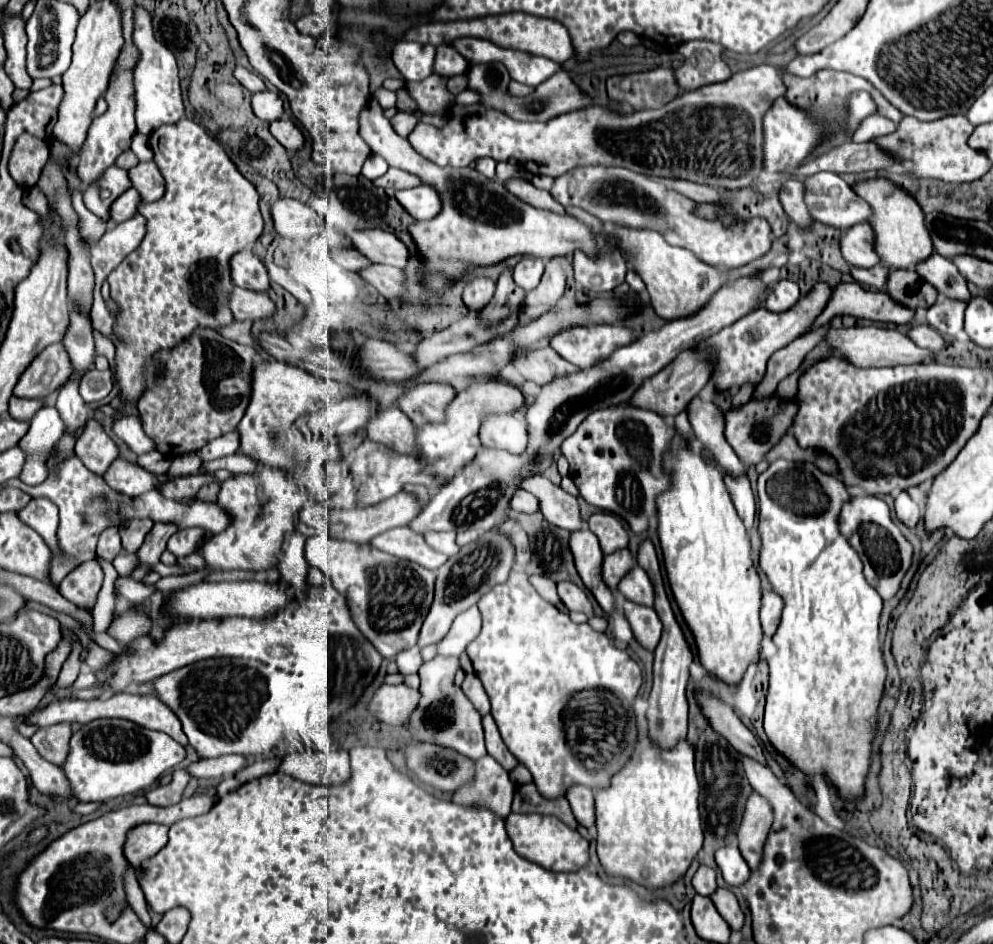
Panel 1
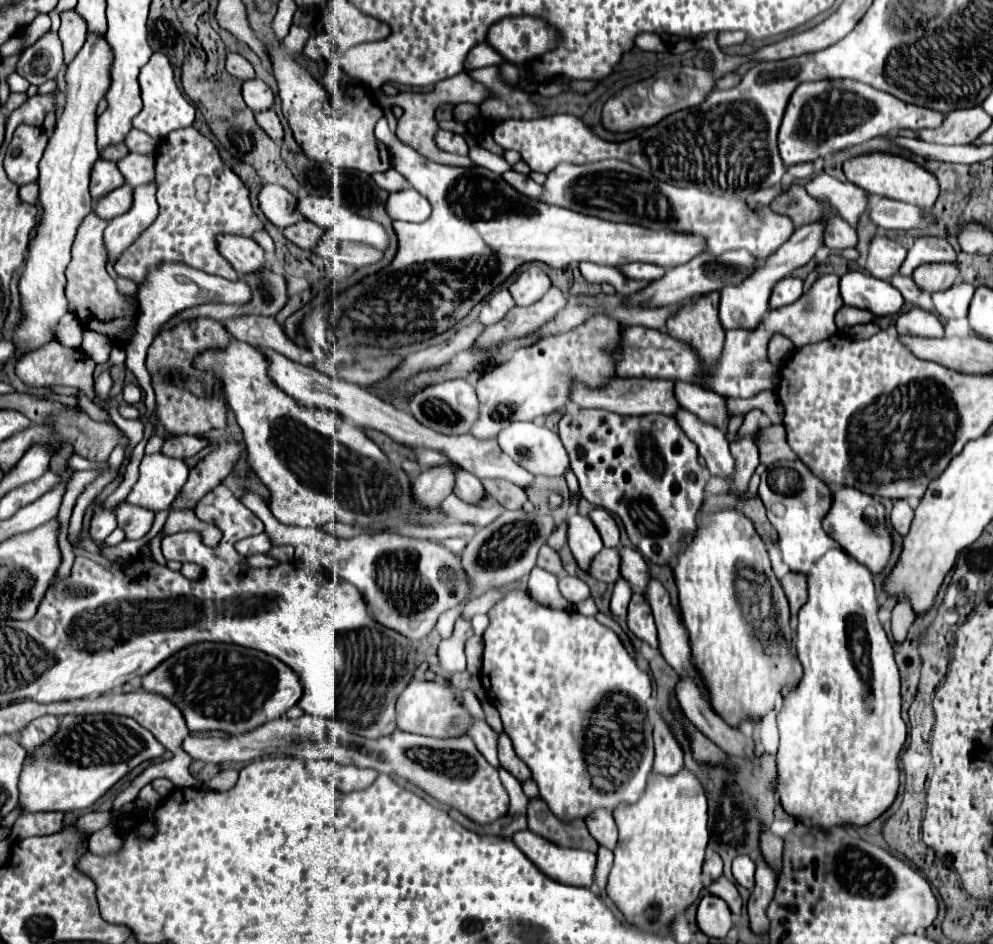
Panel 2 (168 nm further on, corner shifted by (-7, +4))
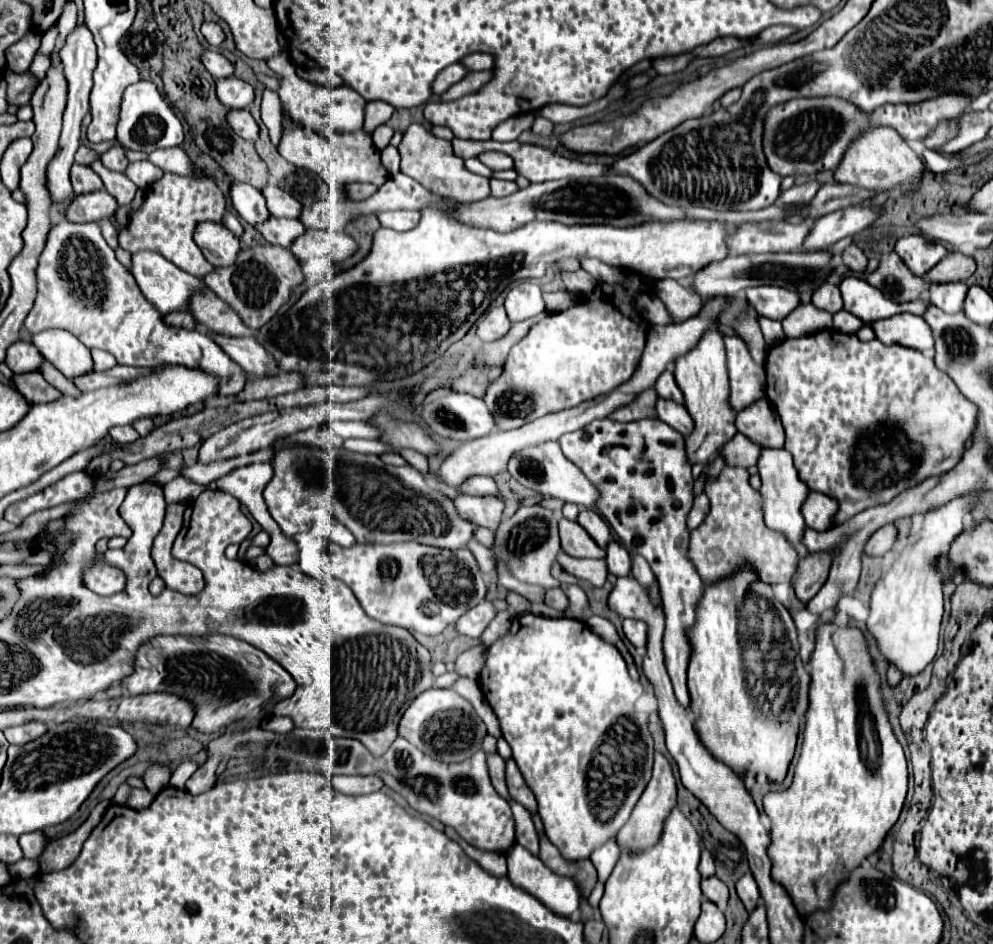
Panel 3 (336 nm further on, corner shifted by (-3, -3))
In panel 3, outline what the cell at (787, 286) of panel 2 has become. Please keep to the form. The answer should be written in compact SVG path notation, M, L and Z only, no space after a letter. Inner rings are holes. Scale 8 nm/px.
M777 286L749 288L745 290L745 298L757 310L757 314L773 320L783 320L799 306L799 294Z

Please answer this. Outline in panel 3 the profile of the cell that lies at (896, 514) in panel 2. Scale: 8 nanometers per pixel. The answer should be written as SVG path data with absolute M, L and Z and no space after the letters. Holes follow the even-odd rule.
M893 524L883 526L881 530L877 530L877 532L871 534L871 538L865 542L863 552L865 552L867 556L883 556L887 550L893 548L895 536L897 536L897 530L895 530Z

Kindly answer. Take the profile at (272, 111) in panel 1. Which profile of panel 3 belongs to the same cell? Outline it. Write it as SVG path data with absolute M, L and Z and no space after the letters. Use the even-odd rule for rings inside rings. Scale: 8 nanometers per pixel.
M235 76L215 80L215 94L217 94L219 102L229 110L247 108L253 102L253 96L255 96L251 84L239 80Z

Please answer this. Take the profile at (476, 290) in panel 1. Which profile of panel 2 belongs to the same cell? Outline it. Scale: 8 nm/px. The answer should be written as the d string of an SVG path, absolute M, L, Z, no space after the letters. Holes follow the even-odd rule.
M497 287L491 291L491 295L481 303L481 313L479 313L479 321L483 325L493 325L499 319L505 317L505 313L509 311L509 307L513 307L515 301L509 295L507 289Z

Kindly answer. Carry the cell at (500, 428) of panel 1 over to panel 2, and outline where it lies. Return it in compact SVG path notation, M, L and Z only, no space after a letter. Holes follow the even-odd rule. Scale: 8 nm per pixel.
M511 423L509 427L505 427L499 433L499 447L515 463L519 463L521 467L525 467L533 475L559 477L559 475L565 475L565 471L569 467L569 457L567 457L567 451L565 451L559 435L555 435L553 431L549 431L543 425L535 425L535 423Z

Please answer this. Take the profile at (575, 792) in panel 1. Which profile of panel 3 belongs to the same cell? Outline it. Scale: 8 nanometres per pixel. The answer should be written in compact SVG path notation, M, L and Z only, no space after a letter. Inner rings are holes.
M609 840L605 846L597 848L593 854L591 854L591 862L593 866L597 868L597 876L599 876L599 882L607 882L609 874L613 872L617 860L619 860L621 852L619 852L619 846L615 840Z

